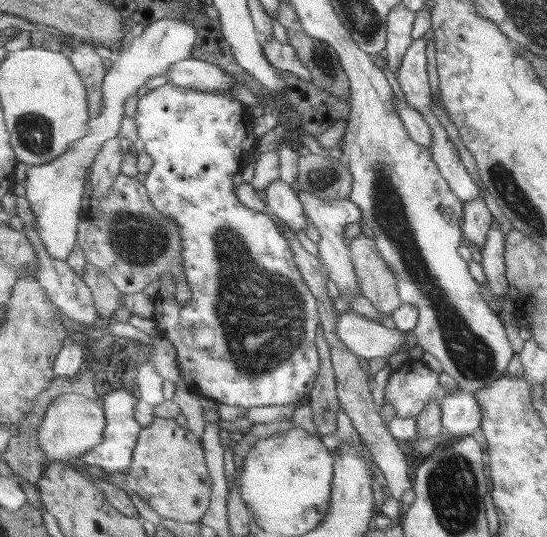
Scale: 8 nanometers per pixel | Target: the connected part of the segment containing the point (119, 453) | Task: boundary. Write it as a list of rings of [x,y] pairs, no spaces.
[[[116,389],[105,395],[102,403],[105,407],[108,424],[105,430],[104,442],[78,459],[88,462],[88,465],[101,467],[104,472],[120,473],[126,476],[133,468],[139,438],[144,430],[142,424],[136,420],[136,404],[138,404],[139,399],[137,390],[131,392],[131,390]]]

